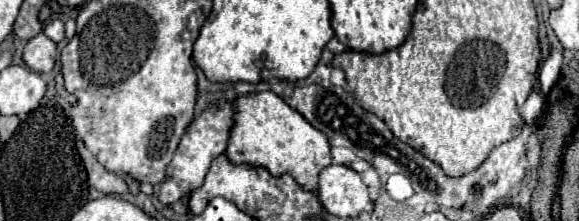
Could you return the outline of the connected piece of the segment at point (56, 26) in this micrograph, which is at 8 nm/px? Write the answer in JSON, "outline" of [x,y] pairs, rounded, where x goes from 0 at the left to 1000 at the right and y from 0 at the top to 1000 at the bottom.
{"outline":[[[104,81],[83,90],[79,118],[76,118],[76,154],[79,154],[86,181],[93,181],[93,190],[111,181],[111,100],[107,100]]]}

